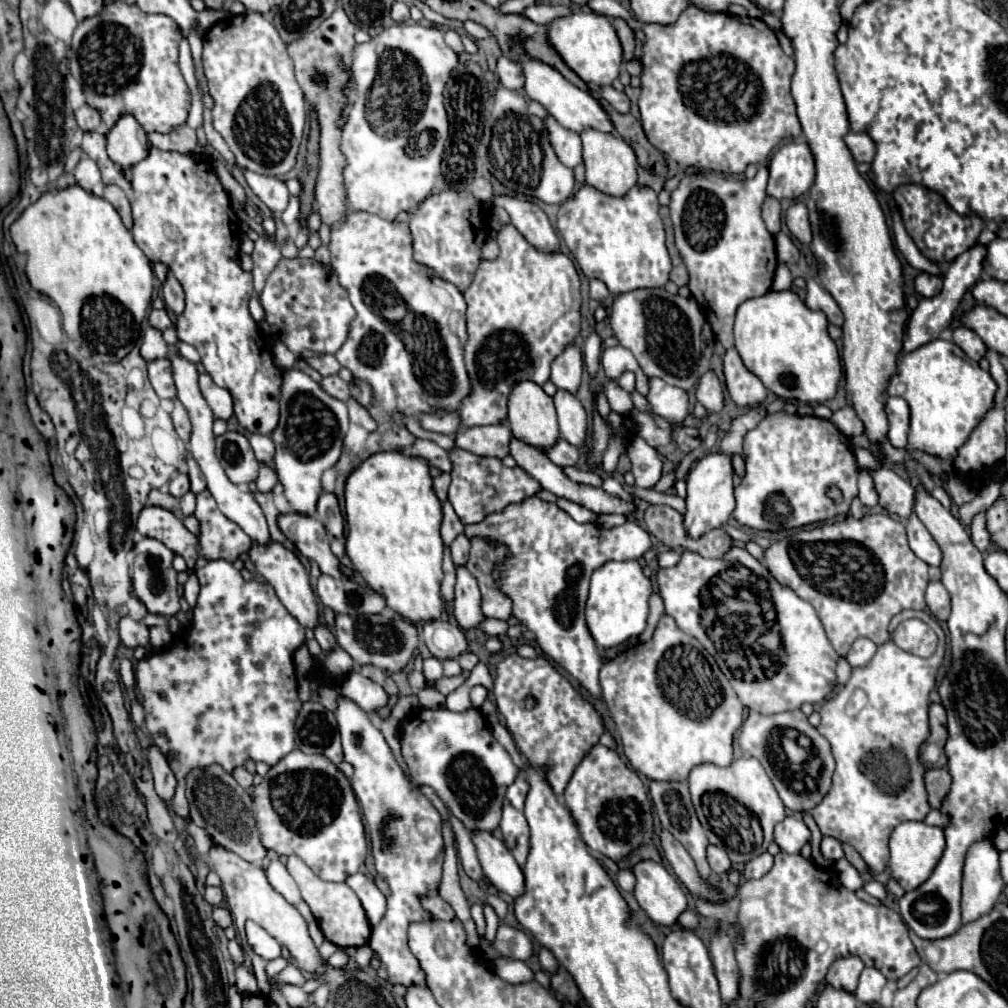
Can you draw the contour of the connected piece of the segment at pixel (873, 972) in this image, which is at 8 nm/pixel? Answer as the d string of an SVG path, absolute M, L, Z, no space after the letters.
M864 968L854 994L860 1002L878 1002L880 990L884 988L884 984L886 984L886 978L882 976L882 972L878 972L876 968Z

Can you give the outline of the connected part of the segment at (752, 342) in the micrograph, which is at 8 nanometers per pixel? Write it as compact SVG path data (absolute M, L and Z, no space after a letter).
M770 290L764 296L744 300L736 310L734 340L746 368L776 396L810 404L834 398L842 366L838 348L828 336L826 314L810 310L796 292Z

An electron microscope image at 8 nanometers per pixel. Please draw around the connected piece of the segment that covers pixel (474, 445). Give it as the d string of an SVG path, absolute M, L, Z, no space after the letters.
M504 424L466 428L456 434L456 446L476 456L504 458L508 454L508 428Z

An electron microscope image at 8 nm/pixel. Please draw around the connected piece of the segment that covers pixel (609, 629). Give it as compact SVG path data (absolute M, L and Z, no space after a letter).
M636 560L606 562L592 574L590 596L586 602L586 624L598 646L604 650L622 644L628 638L640 636L648 618L648 594L652 592L650 580L642 574Z

